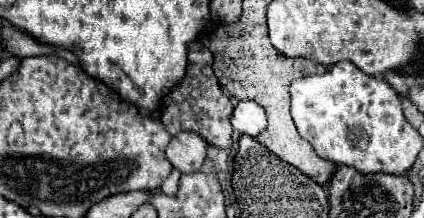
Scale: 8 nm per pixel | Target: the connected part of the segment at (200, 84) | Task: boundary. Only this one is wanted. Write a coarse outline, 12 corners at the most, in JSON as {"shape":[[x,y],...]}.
{"shape":[[189,44],[187,76],[161,102],[171,136],[231,150],[233,104],[213,54]]}

